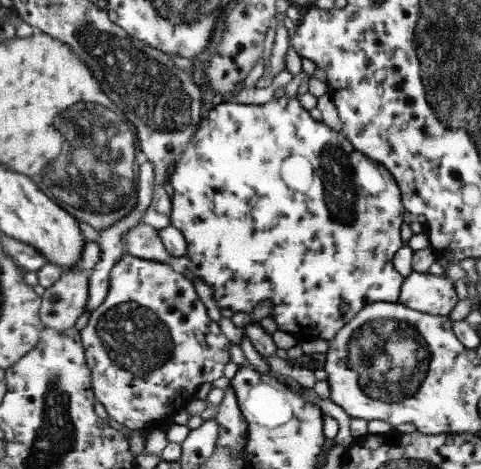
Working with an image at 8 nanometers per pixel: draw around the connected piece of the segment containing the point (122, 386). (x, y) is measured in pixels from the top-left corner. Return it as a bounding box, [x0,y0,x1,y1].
[81,254,232,430]

